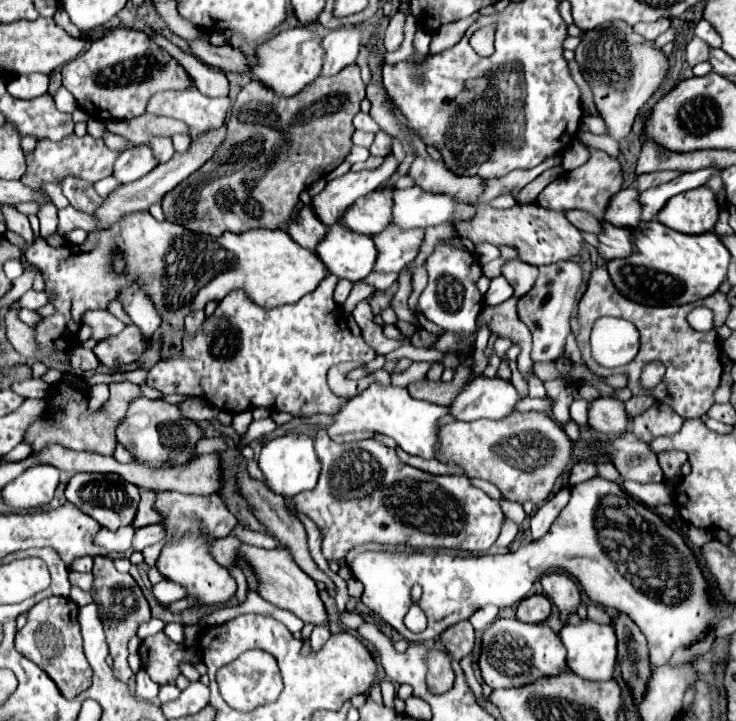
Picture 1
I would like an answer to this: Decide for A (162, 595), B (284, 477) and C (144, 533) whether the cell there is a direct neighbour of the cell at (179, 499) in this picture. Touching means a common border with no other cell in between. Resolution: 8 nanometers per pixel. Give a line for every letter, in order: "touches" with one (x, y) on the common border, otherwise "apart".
A: touches (175, 582)
B: apart
C: touches (163, 530)

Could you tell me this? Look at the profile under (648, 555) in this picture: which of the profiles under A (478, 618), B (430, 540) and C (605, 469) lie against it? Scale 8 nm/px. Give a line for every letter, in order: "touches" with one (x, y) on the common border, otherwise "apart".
A: touches (483, 607)
B: touches (436, 550)
C: touches (609, 479)

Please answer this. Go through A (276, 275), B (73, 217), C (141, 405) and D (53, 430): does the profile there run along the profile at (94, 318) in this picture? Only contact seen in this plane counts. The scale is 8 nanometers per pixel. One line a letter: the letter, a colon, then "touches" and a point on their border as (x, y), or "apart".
A: touches (88, 310)
B: apart
C: apart
D: apart

